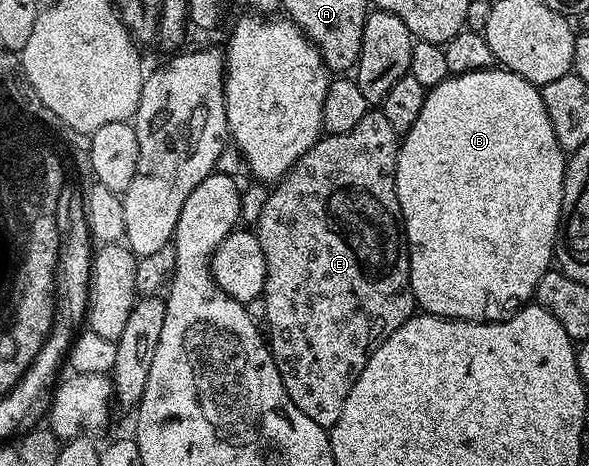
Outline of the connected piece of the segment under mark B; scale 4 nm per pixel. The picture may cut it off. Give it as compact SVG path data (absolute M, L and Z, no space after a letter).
M488 68L448 76L441 84L430 87L425 104L421 104L421 112L417 112L417 120L413 120L413 128L402 135L395 165L399 213L407 255L411 261L412 292L417 296L439 294L439 298L432 300L430 309L437 312L440 318L464 318L467 322L503 322L506 318L512 318L534 299L537 284L555 257L555 237L559 235L566 171L567 158L557 144L557 136L553 136L553 124L549 124L549 112L545 112L540 87L529 80L517 76L511 70Z

